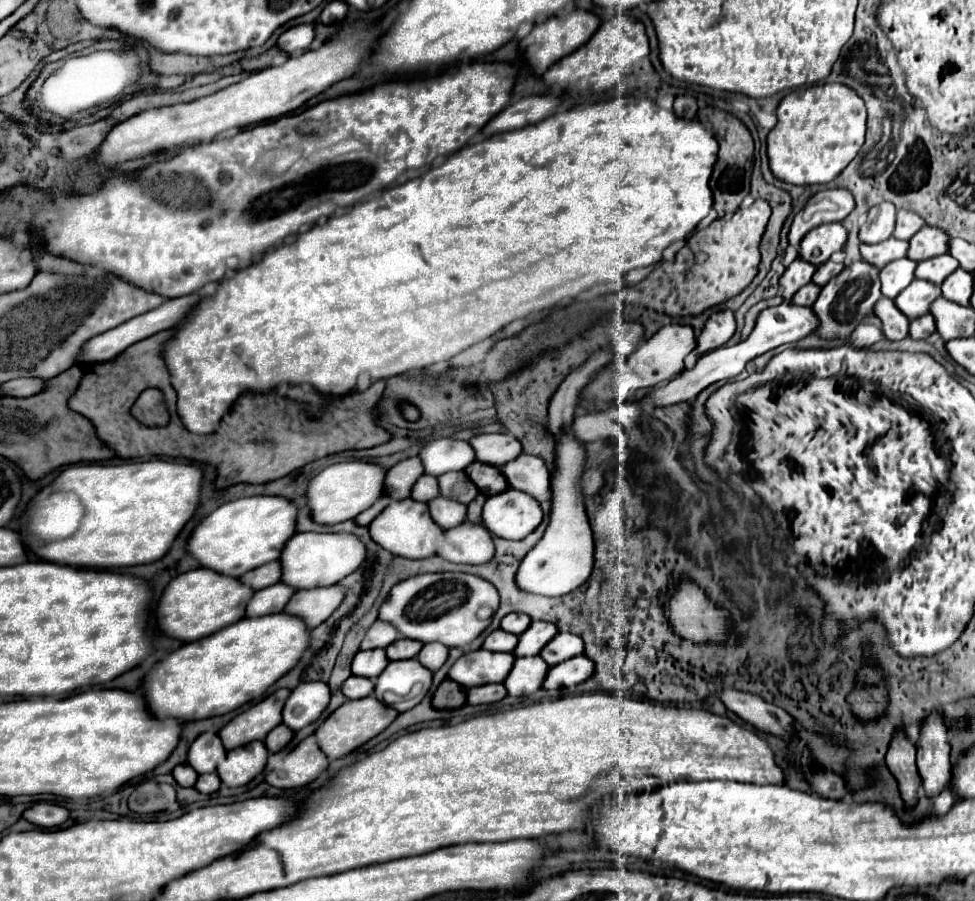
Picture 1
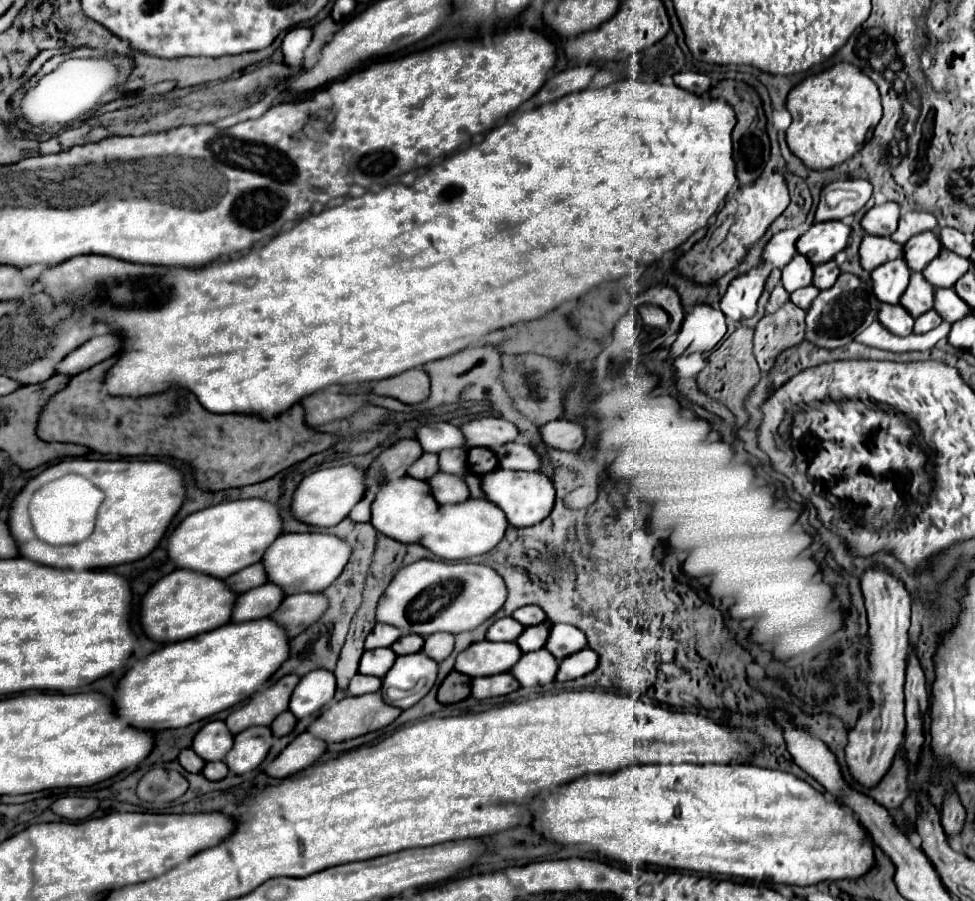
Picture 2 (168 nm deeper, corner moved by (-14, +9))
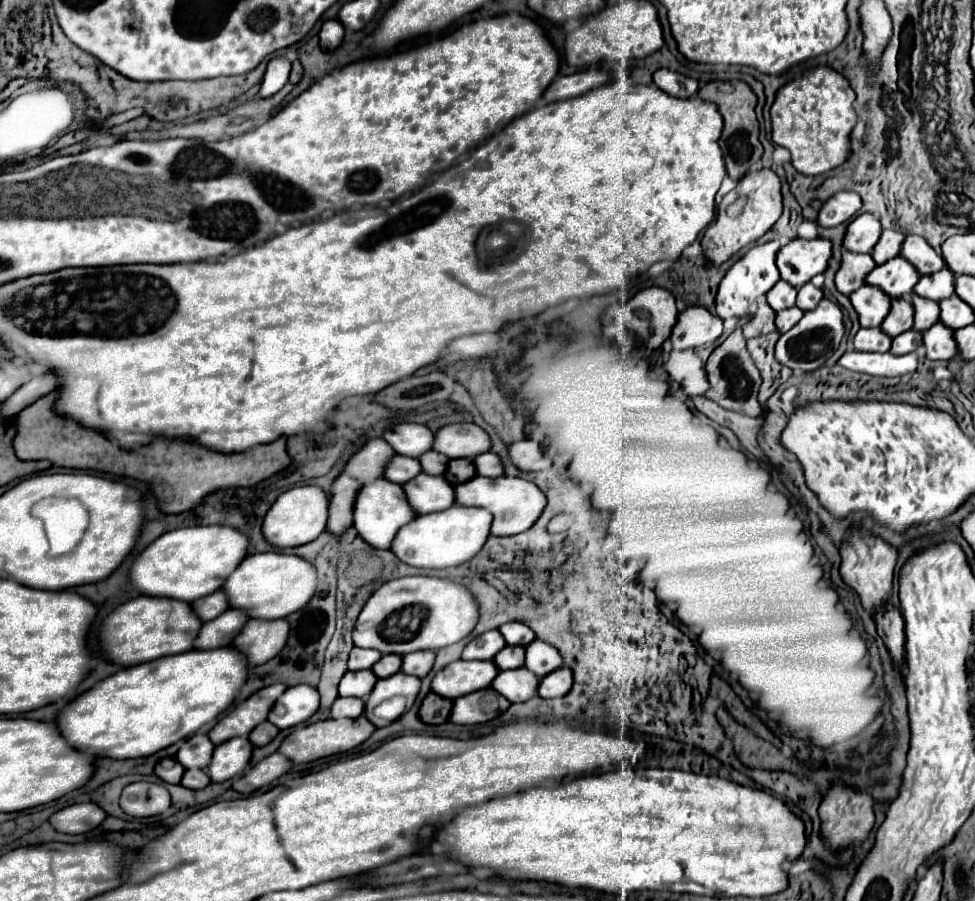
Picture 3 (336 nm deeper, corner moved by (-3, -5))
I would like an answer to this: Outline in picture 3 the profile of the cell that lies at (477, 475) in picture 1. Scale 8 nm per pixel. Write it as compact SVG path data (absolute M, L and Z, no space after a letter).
M466 458L450 460L448 470L446 470L444 476L452 486L458 486L458 484L464 484L464 482L472 480L476 476L476 468L474 468L472 460L466 460Z

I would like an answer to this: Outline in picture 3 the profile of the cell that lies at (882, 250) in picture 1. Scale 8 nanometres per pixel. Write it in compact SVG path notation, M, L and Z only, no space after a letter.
M842 250L842 266L836 272L836 288L842 294L852 294L856 292L866 276L876 268L876 262L870 254L856 254L856 252L848 252Z

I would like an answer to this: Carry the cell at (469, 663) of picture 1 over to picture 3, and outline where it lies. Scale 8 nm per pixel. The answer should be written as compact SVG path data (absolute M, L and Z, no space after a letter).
M456 660L440 670L432 680L432 690L444 698L458 698L490 686L498 668L490 660Z

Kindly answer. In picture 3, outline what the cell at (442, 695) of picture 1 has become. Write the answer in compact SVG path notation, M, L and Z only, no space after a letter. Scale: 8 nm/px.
M430 692L422 706L420 706L420 720L426 722L426 724L442 724L450 718L450 712L452 712L452 706L454 706L454 700L450 698L442 698L434 692Z

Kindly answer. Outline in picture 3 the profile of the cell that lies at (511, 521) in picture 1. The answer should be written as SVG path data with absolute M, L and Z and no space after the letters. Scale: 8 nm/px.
M476 476L476 478L472 478L472 482L464 482L464 486L456 486L456 502L462 506L488 508L494 516L492 534L494 536L514 536L514 534L526 532L528 528L534 526L536 518L540 518L540 514L546 506L546 496L534 482L524 480L524 478Z

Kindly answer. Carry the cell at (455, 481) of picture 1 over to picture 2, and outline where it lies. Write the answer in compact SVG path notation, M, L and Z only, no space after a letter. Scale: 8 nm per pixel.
M451 448L447 452L439 452L439 470L447 474L457 474L465 476L465 460L467 460L467 450L465 448Z

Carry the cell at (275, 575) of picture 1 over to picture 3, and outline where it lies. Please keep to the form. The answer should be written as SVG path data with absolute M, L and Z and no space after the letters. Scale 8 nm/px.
M216 590L214 594L192 602L192 608L196 610L196 614L202 620L208 622L208 620L214 620L216 616L220 616L222 612L226 612L230 608L230 602L228 602L228 596L224 594L224 590Z

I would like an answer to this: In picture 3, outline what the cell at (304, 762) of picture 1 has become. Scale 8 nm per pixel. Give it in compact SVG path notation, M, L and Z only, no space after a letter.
M274 752L272 756L250 766L238 780L234 780L232 788L242 794L254 794L264 786L272 786L280 776L288 774L292 766L294 764L286 756L282 756L280 752Z

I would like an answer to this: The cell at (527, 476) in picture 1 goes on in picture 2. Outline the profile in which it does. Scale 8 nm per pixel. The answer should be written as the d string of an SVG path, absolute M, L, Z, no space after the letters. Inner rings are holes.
M511 442L511 444L503 444L499 448L493 450L499 466L501 468L513 468L513 470L539 470L541 468L541 460L537 456L537 452L523 444L523 442ZM509 464L509 466L507 466Z

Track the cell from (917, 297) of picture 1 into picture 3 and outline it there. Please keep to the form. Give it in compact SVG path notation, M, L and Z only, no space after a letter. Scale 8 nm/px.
M894 298L892 300L892 310L888 318L882 322L882 330L890 336L896 338L898 334L910 330L914 326L914 306L908 298Z

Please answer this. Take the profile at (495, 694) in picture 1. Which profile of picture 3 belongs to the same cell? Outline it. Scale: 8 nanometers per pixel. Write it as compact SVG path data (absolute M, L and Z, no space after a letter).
M484 688L456 698L450 720L456 724L480 724L496 718L508 706L510 702L502 694L496 694L494 688Z

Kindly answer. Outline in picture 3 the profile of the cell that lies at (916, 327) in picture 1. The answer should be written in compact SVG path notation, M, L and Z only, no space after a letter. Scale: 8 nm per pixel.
M908 330L908 332L904 332L904 334L900 334L900 336L894 338L890 352L896 354L896 356L908 354L908 352L916 350L920 344L922 344L922 334L916 332L916 330Z

